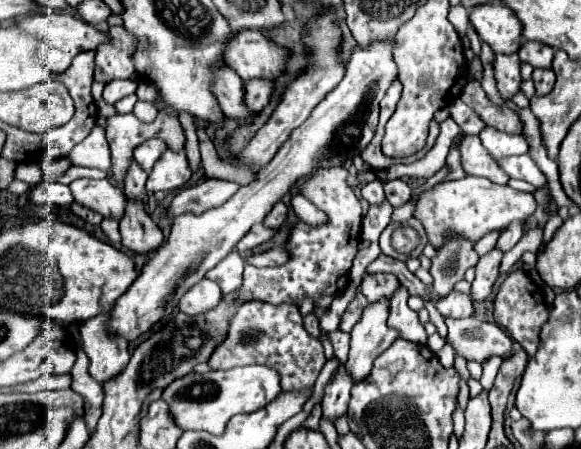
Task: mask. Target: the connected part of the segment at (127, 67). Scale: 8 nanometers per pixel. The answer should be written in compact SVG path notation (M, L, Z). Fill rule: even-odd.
M122 24L108 26L108 34L110 44L100 46L96 50L96 68L94 68L94 80L104 84L116 78L130 78L134 74L132 54L138 42L138 38L134 38L134 34L130 34Z

